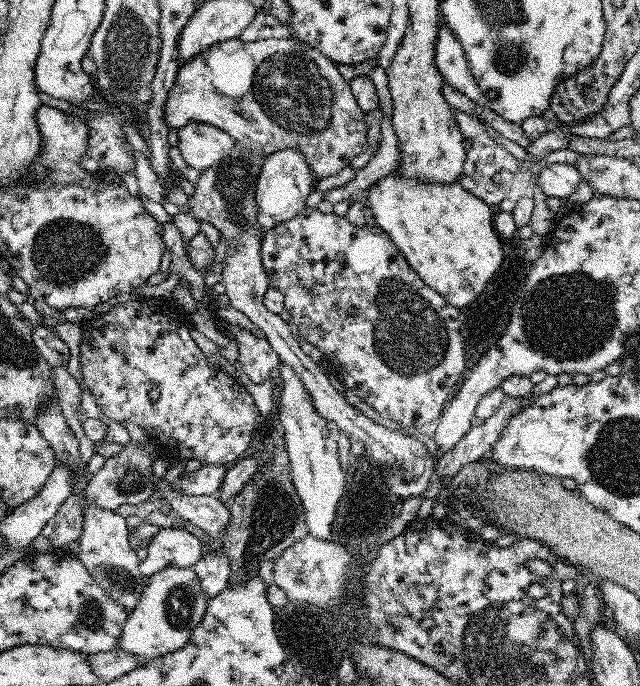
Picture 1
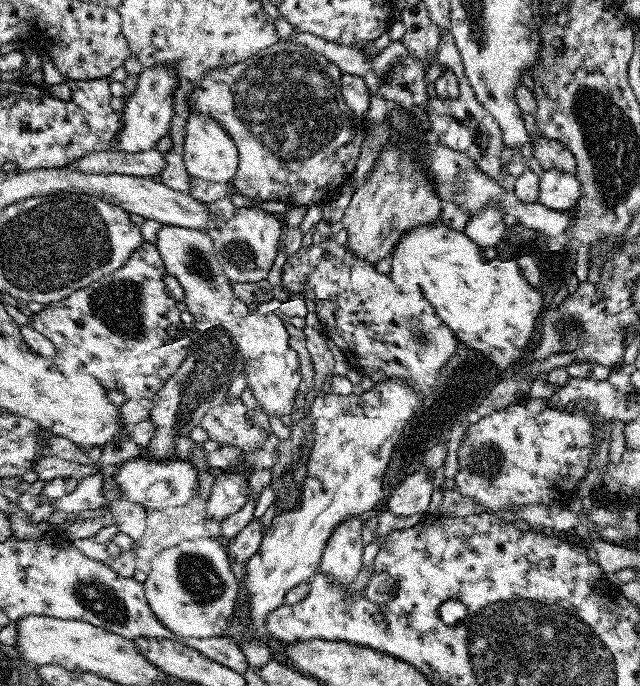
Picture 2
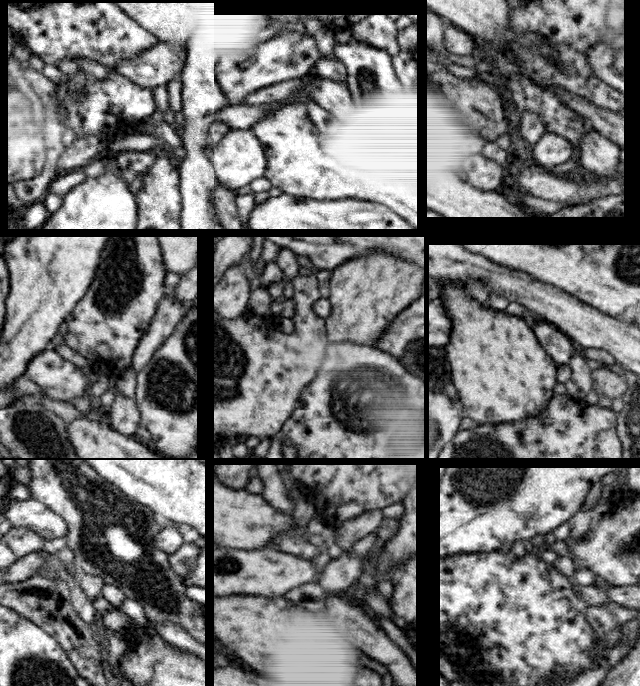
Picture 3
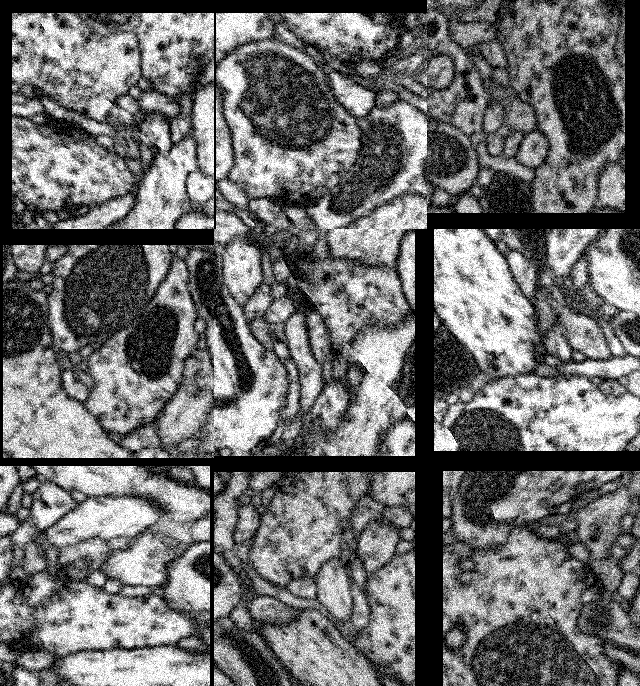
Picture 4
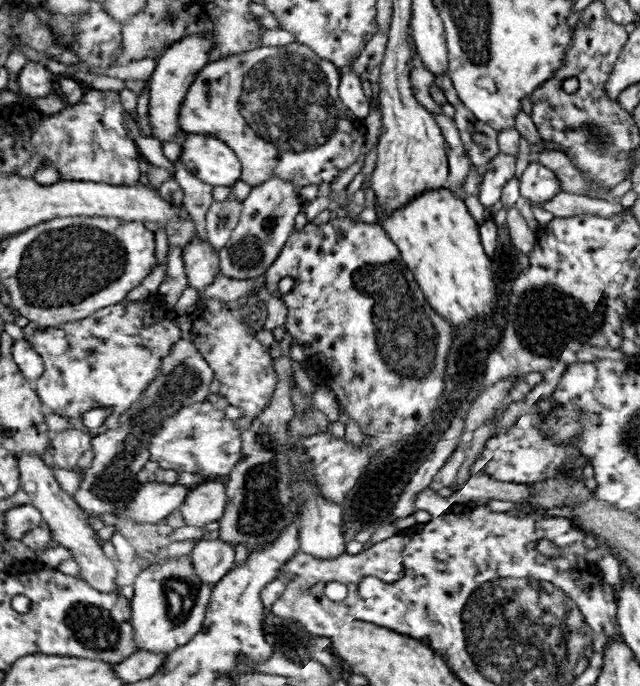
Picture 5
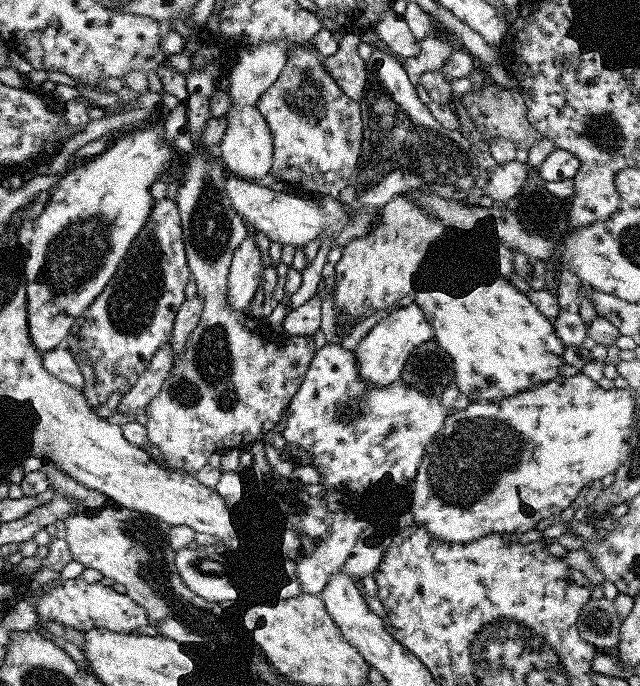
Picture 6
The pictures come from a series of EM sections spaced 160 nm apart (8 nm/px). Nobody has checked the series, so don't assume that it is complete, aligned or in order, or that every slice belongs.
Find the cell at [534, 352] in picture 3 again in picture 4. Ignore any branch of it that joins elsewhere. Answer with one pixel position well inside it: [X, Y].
[465, 277]

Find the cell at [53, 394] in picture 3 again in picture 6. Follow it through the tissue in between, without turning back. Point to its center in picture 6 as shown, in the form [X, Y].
[59, 362]

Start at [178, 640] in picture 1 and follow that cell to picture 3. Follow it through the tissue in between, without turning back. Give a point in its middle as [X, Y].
[221, 572]

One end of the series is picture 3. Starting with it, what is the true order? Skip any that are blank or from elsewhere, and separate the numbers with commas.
3, 6, 4, 2, 5, 1

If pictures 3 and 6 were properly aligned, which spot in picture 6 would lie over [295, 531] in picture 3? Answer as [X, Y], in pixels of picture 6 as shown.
[300, 535]

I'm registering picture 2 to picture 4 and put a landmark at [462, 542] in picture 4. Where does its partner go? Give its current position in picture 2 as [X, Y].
[452, 511]

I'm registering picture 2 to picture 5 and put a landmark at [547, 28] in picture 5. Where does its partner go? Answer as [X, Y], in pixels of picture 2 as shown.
[554, 16]

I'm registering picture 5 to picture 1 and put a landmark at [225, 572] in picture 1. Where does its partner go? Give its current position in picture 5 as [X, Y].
[215, 579]

